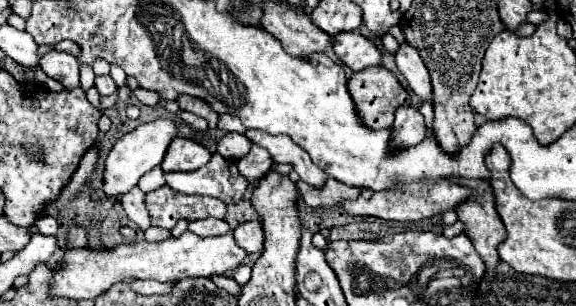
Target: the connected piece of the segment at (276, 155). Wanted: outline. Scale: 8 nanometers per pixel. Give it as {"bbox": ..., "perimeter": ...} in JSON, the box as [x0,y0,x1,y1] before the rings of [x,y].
{"bbox":[245,130,327,188],"perimeter":[[[247,130],[245,136],[251,142],[255,142],[255,144],[263,146],[265,150],[269,150],[273,162],[289,162],[289,164],[293,164],[293,170],[301,176],[303,182],[311,184],[313,188],[321,188],[325,184],[327,174],[323,174],[323,170],[319,170],[311,162],[309,154],[301,146],[297,146],[291,138],[287,138],[283,134],[273,136],[273,134],[259,132],[259,130]]]}

